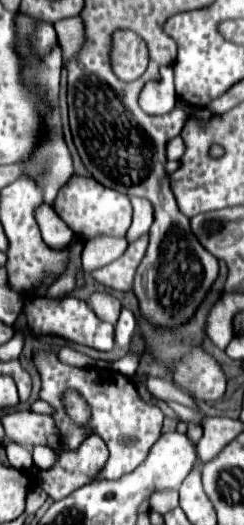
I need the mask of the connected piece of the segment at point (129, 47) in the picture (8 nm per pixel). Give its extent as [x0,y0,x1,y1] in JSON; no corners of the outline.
[109,30,149,82]

